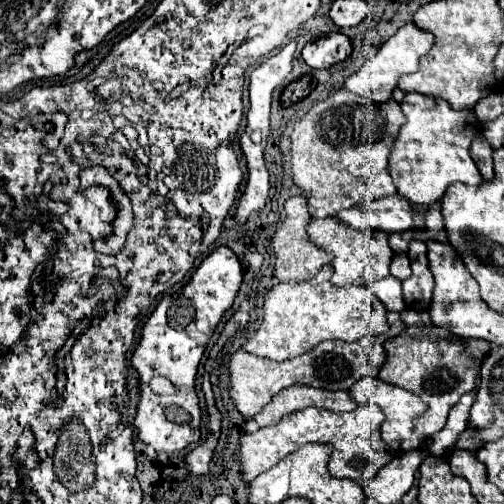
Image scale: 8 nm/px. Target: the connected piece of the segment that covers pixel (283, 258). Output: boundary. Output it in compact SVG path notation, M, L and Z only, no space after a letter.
M306 196L288 198L284 204L284 210L286 210L286 220L272 236L272 246L276 250L276 272L274 274L280 282L302 282L302 280L312 278L324 264L328 264L330 254L326 254L326 250L318 250L318 246L314 246L310 238L306 238L306 226L312 220Z

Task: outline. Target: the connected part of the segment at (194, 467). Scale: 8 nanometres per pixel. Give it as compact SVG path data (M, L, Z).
M208 436L204 440L204 444L200 444L198 448L194 448L186 456L186 464L188 464L188 468L190 468L192 474L208 474L210 472L210 460L214 456L216 446L218 446L218 438L216 436Z

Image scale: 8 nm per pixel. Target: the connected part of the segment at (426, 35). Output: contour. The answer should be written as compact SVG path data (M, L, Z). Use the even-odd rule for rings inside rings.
M406 24L376 52L376 56L372 60L368 60L356 74L346 78L344 88L354 94L366 96L374 102L386 102L392 98L392 92L398 88L398 78L402 74L416 72L420 58L430 52L432 44L434 44L434 36L430 32L418 30L418 26L414 26L414 24Z

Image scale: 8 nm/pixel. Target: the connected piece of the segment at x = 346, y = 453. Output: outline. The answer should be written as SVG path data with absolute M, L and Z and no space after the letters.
M374 404L358 406L354 412L330 412L322 408L298 410L282 418L276 426L260 428L252 434L242 436L240 458L244 464L242 468L244 480L254 480L258 474L270 470L288 452L294 452L308 442L330 442L334 446L334 454L328 462L330 474L336 478L360 480L362 486L366 486L366 482L372 482L376 472L394 458L394 452L390 450L390 446L386 446L386 442L382 442L380 438L382 422L384 422L384 414Z

